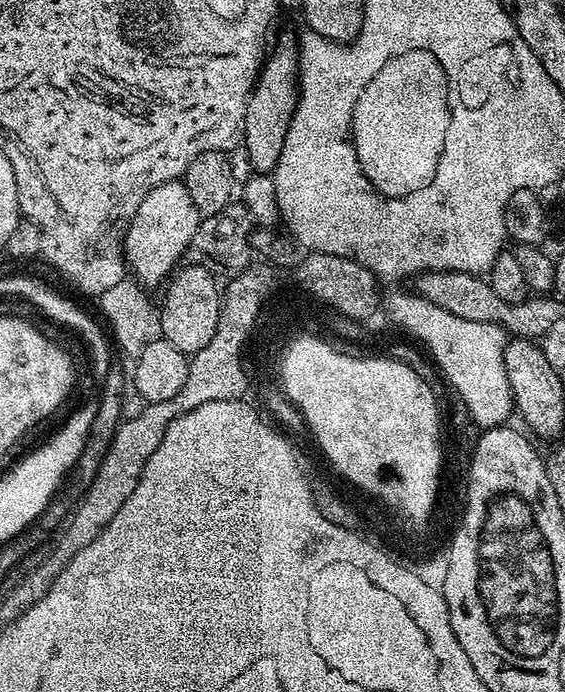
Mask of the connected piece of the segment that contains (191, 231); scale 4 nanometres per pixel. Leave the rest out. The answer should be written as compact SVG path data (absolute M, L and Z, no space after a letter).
M183 179L154 186L154 190L142 198L142 206L138 206L134 218L128 224L128 233L124 235L124 263L131 275L144 286L163 285L181 263L179 260L185 259L192 247L201 219L198 206L194 206L190 190L186 190Z

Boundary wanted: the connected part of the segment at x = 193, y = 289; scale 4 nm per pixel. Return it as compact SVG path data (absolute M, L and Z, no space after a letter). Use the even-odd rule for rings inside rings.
M196 262L190 266L190 268L181 267L171 277L160 308L158 304L159 335L166 342L170 342L170 346L178 346L178 350L189 354L202 350L208 345L210 338L214 338L214 330L218 330L222 303L222 288L216 285L216 280L212 277L213 271Z

